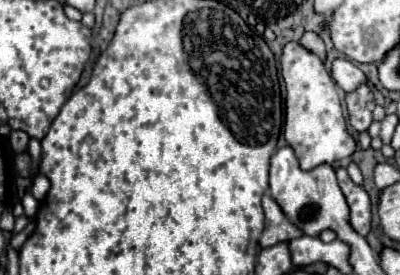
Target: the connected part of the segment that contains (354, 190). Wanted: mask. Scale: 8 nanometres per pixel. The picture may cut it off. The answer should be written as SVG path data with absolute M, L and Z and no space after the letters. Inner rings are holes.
M338 168L336 176L338 176L338 184L346 196L346 202L350 206L350 224L358 234L366 236L370 230L370 198L364 188L360 188L358 184L354 184L350 180L350 176L344 168Z

